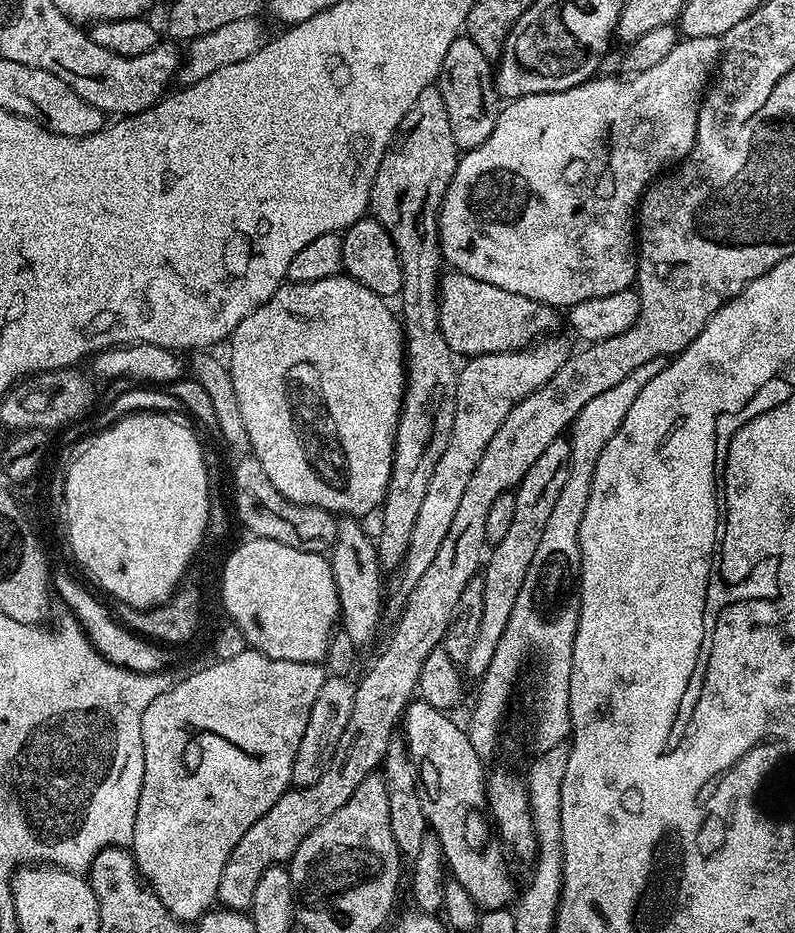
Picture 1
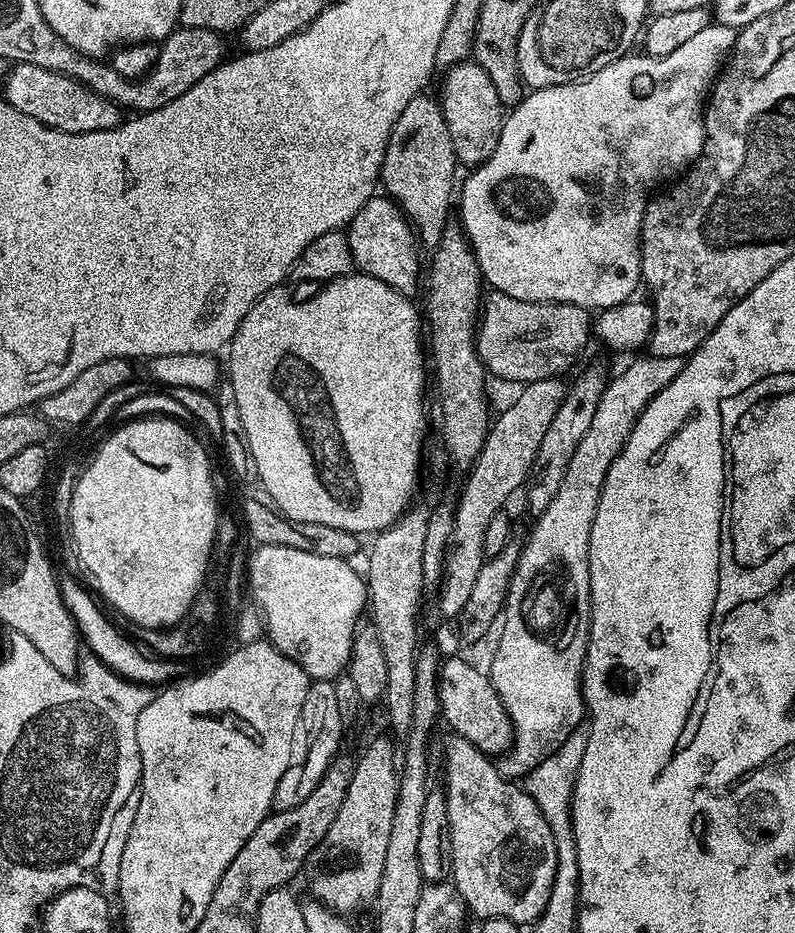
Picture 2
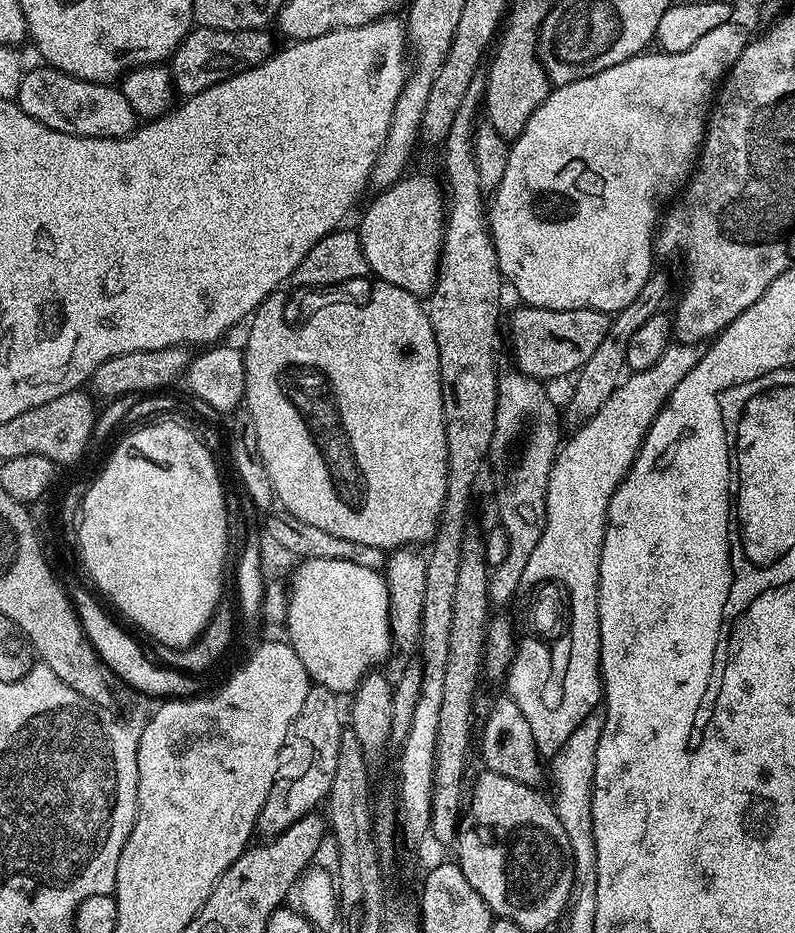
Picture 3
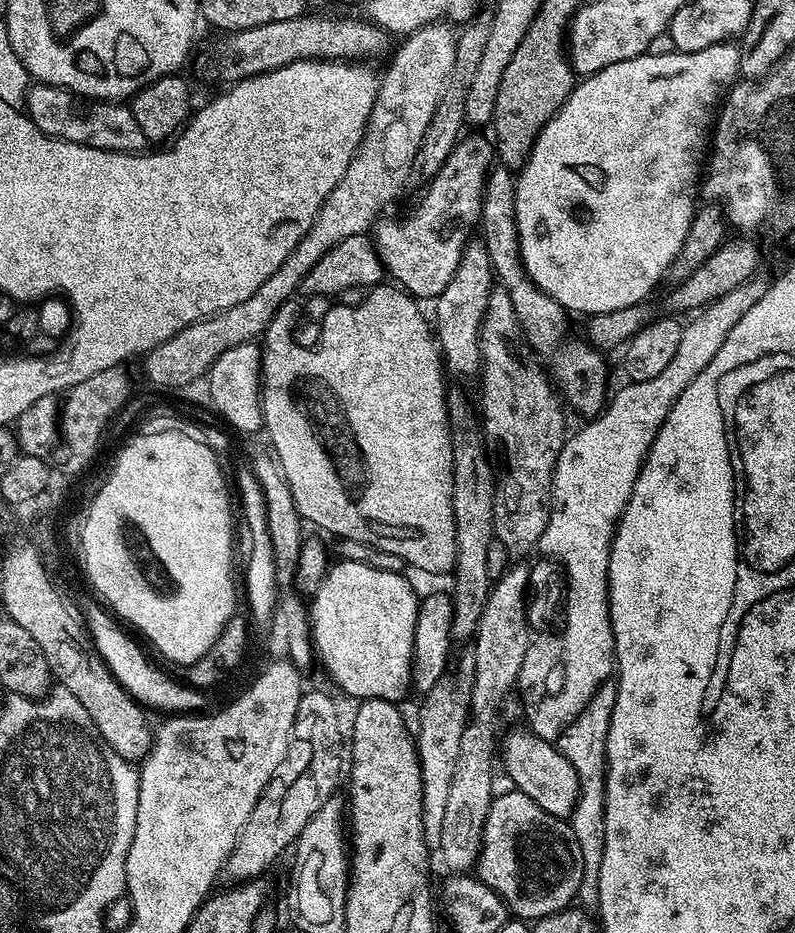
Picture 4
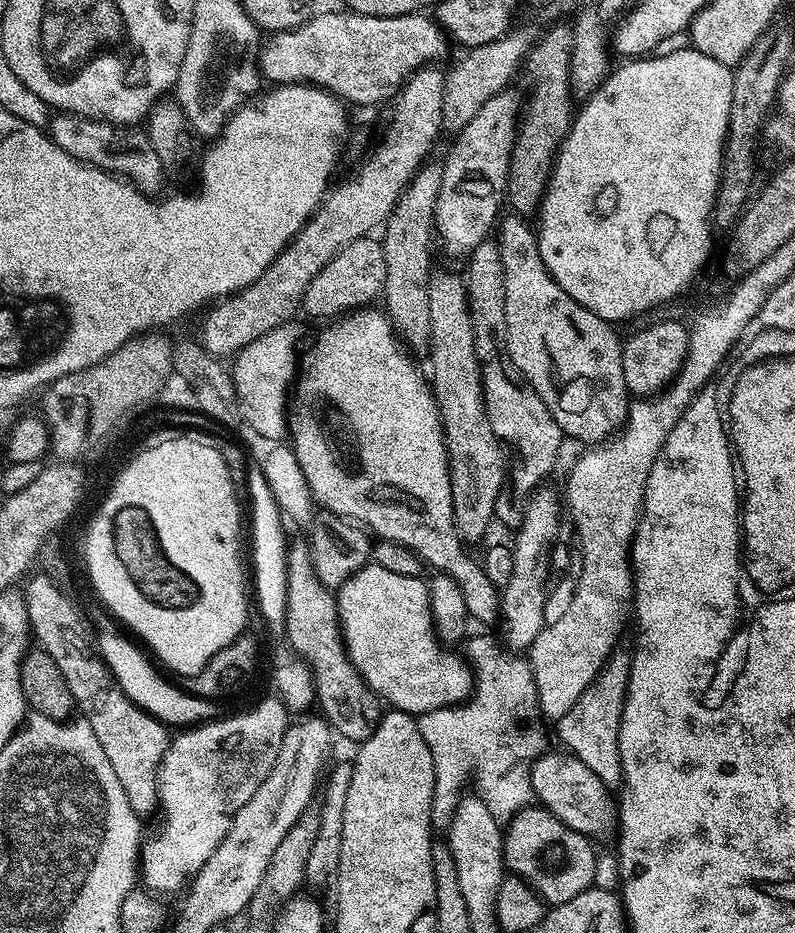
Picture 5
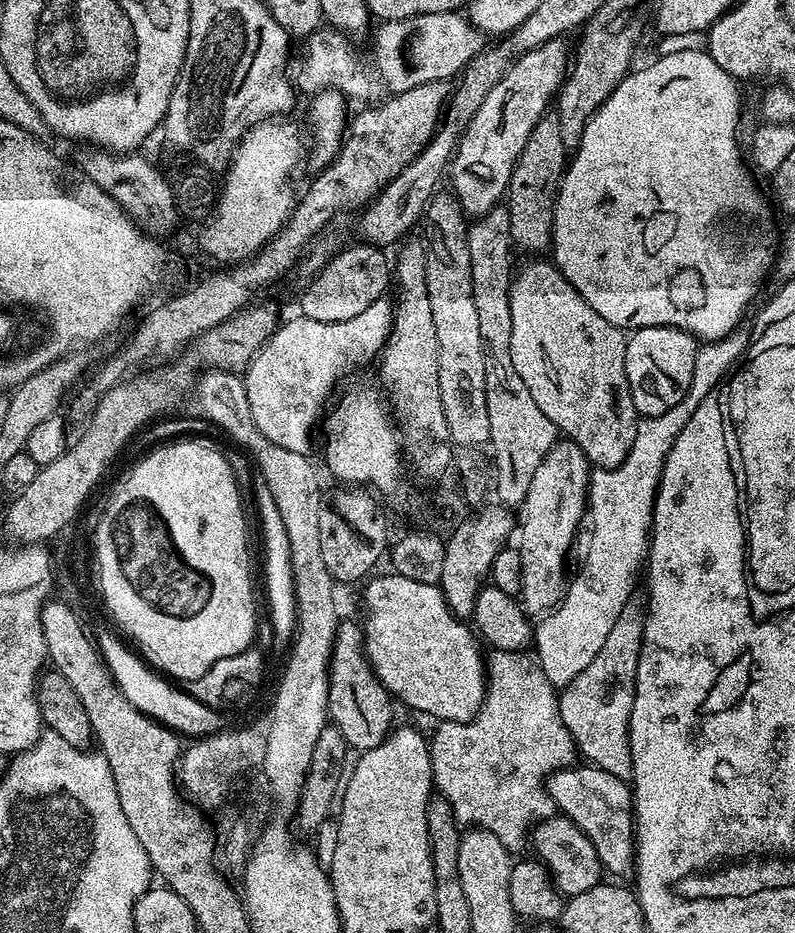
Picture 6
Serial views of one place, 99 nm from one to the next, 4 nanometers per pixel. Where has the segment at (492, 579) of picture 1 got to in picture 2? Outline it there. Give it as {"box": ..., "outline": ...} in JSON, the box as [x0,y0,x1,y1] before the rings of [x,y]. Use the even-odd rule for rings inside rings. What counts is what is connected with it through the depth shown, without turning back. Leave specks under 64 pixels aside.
{"box":[522,364,610,516],"outline":[[[592,364],[565,391],[563,400],[558,406],[558,414],[550,421],[546,435],[542,437],[542,446],[538,446],[538,454],[534,458],[534,466],[530,470],[522,497],[528,503],[531,515],[537,516],[545,512],[546,506],[554,502],[554,494],[558,494],[558,486],[562,486],[562,478],[566,478],[566,470],[570,470],[570,462],[574,459],[574,450],[586,438],[586,430],[590,430],[590,422],[598,410],[598,402],[606,390],[610,372],[600,364]]]}

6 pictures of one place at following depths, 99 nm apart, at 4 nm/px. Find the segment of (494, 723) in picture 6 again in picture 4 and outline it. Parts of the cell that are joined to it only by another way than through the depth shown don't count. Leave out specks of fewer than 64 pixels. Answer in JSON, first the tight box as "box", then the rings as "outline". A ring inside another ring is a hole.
{"box":[414,654,474,850],"outline":[[[464,654],[460,660],[460,677],[449,679],[423,693],[420,721],[414,724],[416,753],[420,755],[422,774],[422,830],[429,850],[439,849],[442,842],[442,821],[446,814],[446,794],[450,794],[450,778],[454,778],[454,762],[458,762],[458,746],[464,725],[468,723],[468,702],[472,690],[474,658]]]}

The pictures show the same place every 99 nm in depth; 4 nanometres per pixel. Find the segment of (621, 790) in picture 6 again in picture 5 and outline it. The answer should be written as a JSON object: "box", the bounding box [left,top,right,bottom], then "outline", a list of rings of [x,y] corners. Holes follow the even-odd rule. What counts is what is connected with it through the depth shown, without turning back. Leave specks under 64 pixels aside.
{"box":[530,750,618,838],"outline":[[[549,750],[533,762],[530,774],[533,797],[570,826],[570,830],[578,830],[589,838],[608,836],[611,832],[613,835],[618,828],[618,804],[613,793],[600,781],[598,774],[590,770],[590,766],[560,752]]]}

